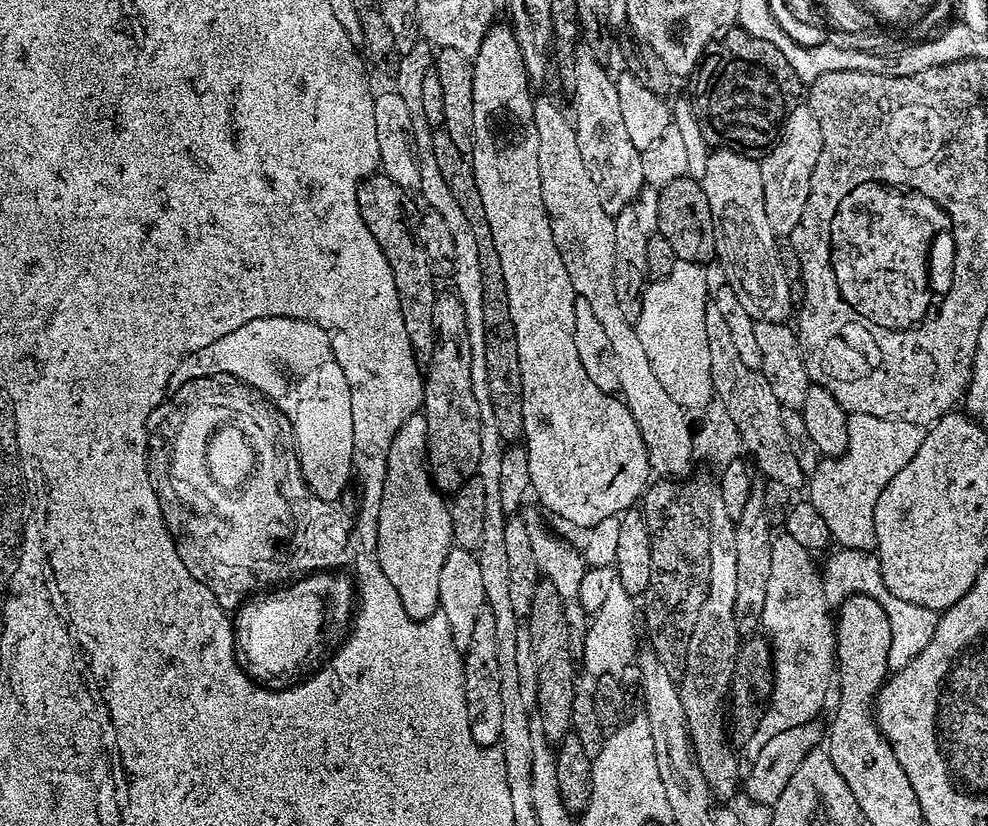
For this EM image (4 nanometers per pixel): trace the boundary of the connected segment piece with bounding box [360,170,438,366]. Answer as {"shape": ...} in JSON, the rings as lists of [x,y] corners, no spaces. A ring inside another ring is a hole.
{"shape":[[[377,170],[368,176],[368,183],[360,188],[360,207],[367,217],[372,231],[387,249],[388,258],[392,261],[392,268],[396,274],[396,283],[400,286],[401,303],[404,305],[407,337],[410,345],[421,365],[427,366],[432,360],[432,351],[436,341],[434,330],[434,302],[438,286],[434,281],[432,264],[429,262],[424,245],[416,239],[415,231],[404,221],[404,196],[406,189],[398,186],[396,182],[382,170]]]}

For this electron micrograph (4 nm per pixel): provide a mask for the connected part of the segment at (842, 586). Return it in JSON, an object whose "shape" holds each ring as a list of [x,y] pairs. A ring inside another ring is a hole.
{"shape":[[[853,548],[837,549],[836,553],[827,560],[826,564],[823,563],[821,574],[824,594],[830,606],[839,606],[852,596],[868,596],[874,598],[882,606],[882,610],[885,610],[886,618],[890,621],[891,644],[887,660],[891,671],[896,671],[907,666],[929,644],[929,640],[933,637],[934,630],[937,628],[939,613],[933,611],[932,608],[918,607],[914,603],[906,603],[904,599],[890,594],[890,590],[887,590],[886,584],[882,580],[881,564],[877,553],[873,551],[858,551]]]}

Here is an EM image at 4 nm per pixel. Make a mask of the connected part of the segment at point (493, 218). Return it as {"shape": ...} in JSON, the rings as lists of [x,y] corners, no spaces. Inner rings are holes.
{"shape":[[[497,22],[488,29],[486,38],[482,38],[482,46],[472,60],[474,70],[474,138],[470,159],[474,178],[478,186],[478,194],[482,194],[482,210],[486,210],[486,222],[490,226],[490,234],[494,238],[494,250],[498,250],[498,262],[502,262],[502,278],[506,278],[506,298],[510,302],[510,318],[514,318],[514,330],[518,338],[518,362],[522,370],[522,418],[524,419],[523,443],[530,458],[531,491],[540,495],[540,500],[556,516],[577,524],[581,530],[587,530],[602,522],[602,518],[620,516],[633,507],[632,504],[641,499],[645,488],[650,483],[648,467],[648,451],[642,442],[642,434],[638,430],[638,422],[634,422],[634,414],[630,414],[628,405],[619,395],[598,390],[590,378],[586,378],[586,370],[582,370],[582,362],[578,359],[578,350],[574,347],[574,306],[577,294],[570,282],[570,274],[566,274],[566,266],[562,266],[562,254],[558,254],[558,246],[554,242],[554,234],[550,230],[550,218],[546,214],[546,206],[542,202],[542,178],[538,178],[538,130],[534,127],[533,89],[528,82],[526,66],[522,58],[520,43],[515,31],[507,23]]]}

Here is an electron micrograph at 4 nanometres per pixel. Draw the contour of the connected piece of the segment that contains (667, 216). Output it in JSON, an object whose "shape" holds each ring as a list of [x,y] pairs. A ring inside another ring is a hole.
{"shape":[[[689,175],[679,176],[662,185],[655,195],[659,235],[664,236],[670,246],[674,246],[677,260],[711,261],[716,254],[714,218],[710,214],[710,202],[706,202],[706,194],[700,181],[692,179]]]}

